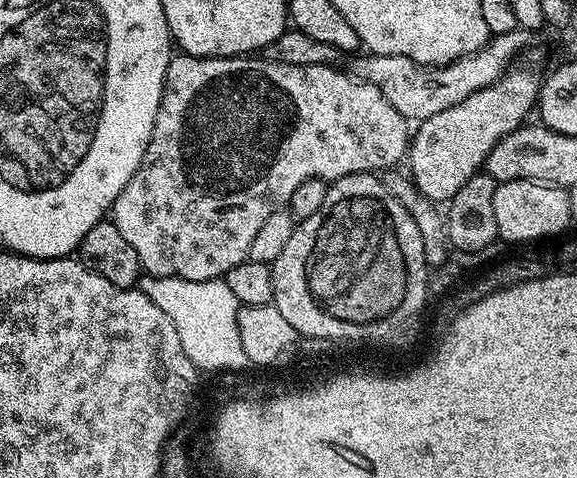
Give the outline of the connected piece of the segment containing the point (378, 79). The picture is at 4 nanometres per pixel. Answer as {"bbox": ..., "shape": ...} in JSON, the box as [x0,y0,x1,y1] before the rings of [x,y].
{"bbox":[349,29,533,121],"shape":[[[516,29],[488,39],[486,45],[472,55],[463,55],[441,67],[428,67],[400,55],[359,53],[352,58],[356,59],[349,66],[349,71],[361,81],[377,85],[377,89],[381,89],[381,97],[385,97],[385,101],[389,101],[389,105],[393,105],[401,117],[409,121],[422,121],[433,117],[433,113],[441,113],[441,109],[453,109],[453,105],[465,101],[465,97],[477,93],[477,89],[493,85],[516,62],[515,54],[519,50],[522,52],[530,39],[533,39],[532,32]]]}

